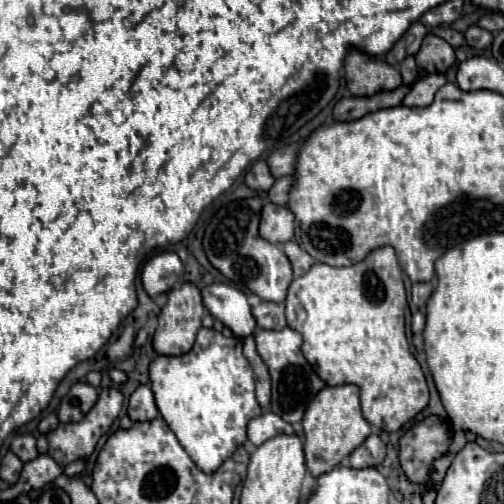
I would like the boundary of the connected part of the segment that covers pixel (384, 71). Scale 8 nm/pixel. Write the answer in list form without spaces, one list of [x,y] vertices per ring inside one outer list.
[[[354,47],[348,49],[344,63],[344,77],[352,95],[370,97],[378,91],[392,91],[402,85],[400,71],[396,67]]]

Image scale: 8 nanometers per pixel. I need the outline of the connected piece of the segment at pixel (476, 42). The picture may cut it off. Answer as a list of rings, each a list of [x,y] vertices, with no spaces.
[[[472,25],[472,27],[464,33],[464,39],[466,39],[466,43],[468,43],[470,47],[474,47],[474,49],[484,49],[484,47],[488,47],[488,45],[492,43],[492,33],[486,31],[486,29],[482,29],[482,27],[478,27],[478,25]]]

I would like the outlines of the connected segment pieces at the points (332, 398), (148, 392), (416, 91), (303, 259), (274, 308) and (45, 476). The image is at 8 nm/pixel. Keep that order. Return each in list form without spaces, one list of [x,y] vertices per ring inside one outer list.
[[[326,385],[308,405],[302,425],[304,425],[304,455],[306,455],[306,467],[316,477],[320,473],[326,473],[328,469],[334,469],[342,459],[356,449],[356,445],[362,445],[364,439],[372,433],[370,423],[364,419],[360,409],[360,389],[356,385],[342,385],[342,387],[330,387]]]
[[[140,385],[128,401],[128,417],[132,421],[150,421],[156,419],[160,415],[156,403],[154,403],[154,395],[152,389],[148,385]]]
[[[434,73],[434,75],[426,75],[422,79],[418,79],[412,87],[412,91],[404,97],[404,105],[408,107],[424,107],[424,105],[430,105],[434,101],[434,95],[436,91],[446,83],[446,77],[440,75],[440,73]]]
[[[288,241],[288,243],[284,243],[284,253],[286,253],[286,257],[290,259],[290,263],[292,263],[292,269],[294,269],[294,277],[300,277],[300,275],[304,275],[312,265],[314,265],[314,259],[296,243],[296,241]]]
[[[260,303],[252,309],[252,315],[256,319],[256,327],[260,329],[284,329],[286,317],[284,317],[284,303]]]
[[[38,455],[36,459],[24,463],[22,479],[18,479],[18,483],[14,485],[14,491],[28,493],[34,489],[42,489],[44,485],[48,485],[60,475],[62,475],[62,467],[56,465],[56,461],[52,461],[50,455]]]

